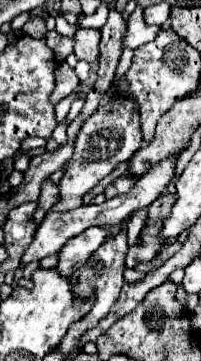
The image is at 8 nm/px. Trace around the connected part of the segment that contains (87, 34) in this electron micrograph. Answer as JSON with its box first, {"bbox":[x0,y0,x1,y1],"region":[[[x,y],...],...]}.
{"bbox":[75,29,99,63],"region":[[[77,29],[75,35],[75,55],[87,63],[95,63],[99,57],[99,29]]]}

